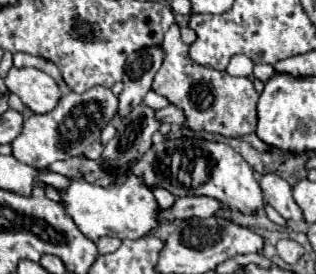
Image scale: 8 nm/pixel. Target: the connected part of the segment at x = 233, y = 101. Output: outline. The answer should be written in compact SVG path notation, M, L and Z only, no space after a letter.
M171 25L163 39L165 59L161 69L153 79L153 91L163 95L171 105L183 111L185 123L183 127L191 131L207 131L225 137L243 137L253 133L257 127L257 99L259 93L253 89L251 79L247 77L231 77L225 71L215 71L209 67L201 67L193 63L187 55L189 45L181 41L179 27Z

